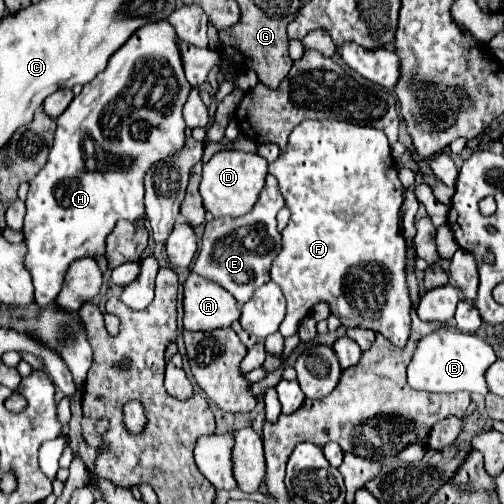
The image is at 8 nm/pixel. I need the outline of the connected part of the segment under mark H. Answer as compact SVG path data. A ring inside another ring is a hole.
M159 20L157 24L145 24L145 28L139 28L137 32L133 32L133 36L111 56L105 72L101 72L101 76L97 76L91 84L87 84L83 88L83 92L79 96L73 98L73 102L69 104L69 108L57 118L57 130L55 130L55 142L53 148L49 152L49 160L45 164L45 168L29 182L29 194L27 194L27 214L25 214L25 226L23 226L23 234L25 234L25 244L27 244L27 256L25 256L25 268L29 270L31 278L33 278L33 286L35 286L35 302L39 306L47 306L49 302L53 302L61 290L63 284L63 276L69 268L69 264L77 258L83 256L97 256L97 254L105 254L105 238L107 234L113 230L113 226L119 220L137 220L143 212L143 178L145 172L149 172L151 166L155 166L157 162L165 162L169 156L173 156L173 152L181 152L181 144L183 144L183 132L185 132L185 124L183 124L183 100L187 100L191 92L191 84L185 80L185 72L183 72L183 64L181 64L181 50L179 50L179 38L173 32L173 26L167 20ZM137 76L141 78L143 84L143 102L131 102L131 106L127 106L125 110L115 110L115 102L119 98L125 98L125 94L133 88L133 84L137 82Z

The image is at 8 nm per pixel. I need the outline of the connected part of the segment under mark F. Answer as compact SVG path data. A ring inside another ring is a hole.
M305 120L291 132L291 136L288 139L287 152L283 156L279 156L275 162L269 164L269 174L273 174L279 180L279 188L281 188L281 194L285 198L285 206L291 212L289 224L281 232L281 236L283 236L281 252L277 254L277 258L271 264L271 280L281 288L281 292L283 292L283 296L287 300L287 314L285 314L285 320L281 322L281 326L279 326L279 332L285 338L295 334L297 328L299 328L299 322L309 314L309 310L317 302L327 302L331 306L331 312L341 320L343 326L371 328L375 332L381 332L395 346L403 348L407 338L409 338L409 322L411 322L411 318L409 318L411 302L409 302L407 284L405 284L405 238L399 232L399 224L397 224L405 188L401 186L401 182L397 178L397 168L393 168L391 148L389 148L385 132L381 132L377 128L371 128L371 126L357 126L357 124L339 122L339 120Z

